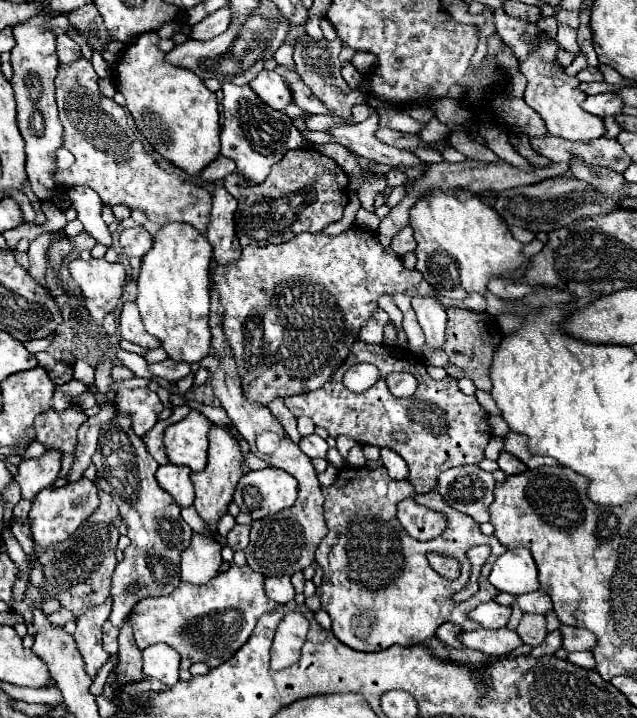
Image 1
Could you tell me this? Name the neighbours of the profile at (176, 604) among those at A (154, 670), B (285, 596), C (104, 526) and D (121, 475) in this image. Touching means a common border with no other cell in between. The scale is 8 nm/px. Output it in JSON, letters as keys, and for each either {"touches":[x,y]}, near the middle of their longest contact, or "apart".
{"A":{"touches":[166,645]},"B":{"touches":[267,595]},"C":"apart","D":{"touches":[151,597]}}

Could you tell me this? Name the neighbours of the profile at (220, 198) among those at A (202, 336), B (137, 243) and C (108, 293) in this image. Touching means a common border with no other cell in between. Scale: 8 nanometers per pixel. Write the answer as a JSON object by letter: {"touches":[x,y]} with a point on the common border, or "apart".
{"A":{"touches":[210,245]},"B":"apart","C":"apart"}

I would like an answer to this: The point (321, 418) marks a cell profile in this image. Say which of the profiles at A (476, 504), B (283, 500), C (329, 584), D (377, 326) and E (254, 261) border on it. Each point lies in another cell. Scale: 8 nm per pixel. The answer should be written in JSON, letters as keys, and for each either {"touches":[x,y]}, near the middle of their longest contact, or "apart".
{"A":{"touches":[449,469]},"B":"apart","C":{"touches":[414,488]},"D":{"touches":[369,343]},"E":{"touches":[329,379]}}

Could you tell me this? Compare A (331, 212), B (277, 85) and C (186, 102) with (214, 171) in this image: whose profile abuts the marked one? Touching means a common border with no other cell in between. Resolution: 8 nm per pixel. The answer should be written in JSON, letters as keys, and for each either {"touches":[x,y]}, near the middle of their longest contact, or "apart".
{"A":{"touches":[228,174]},"B":"apart","C":{"touches":[209,163]}}

